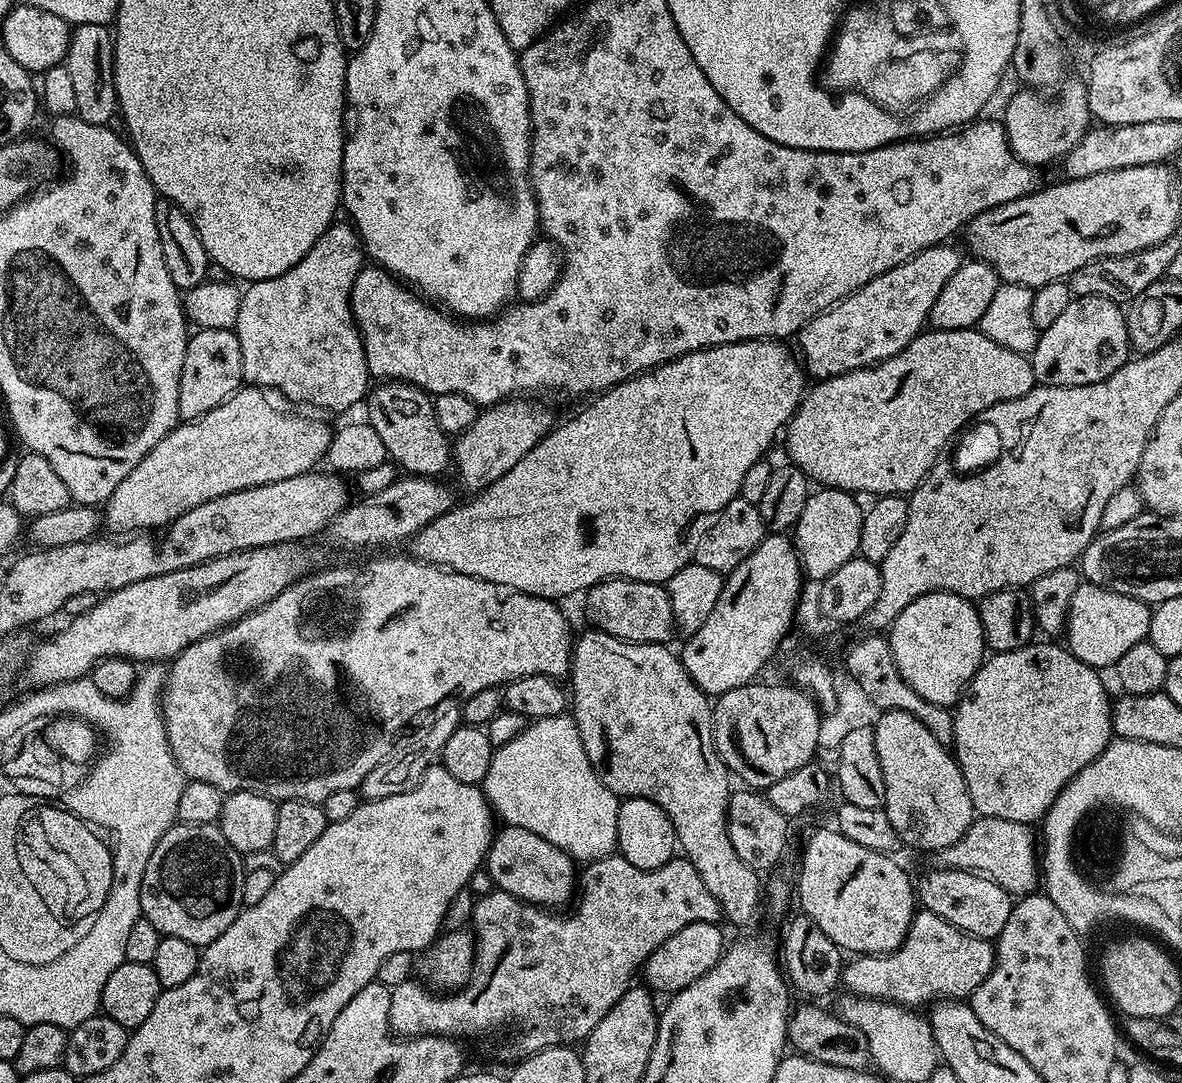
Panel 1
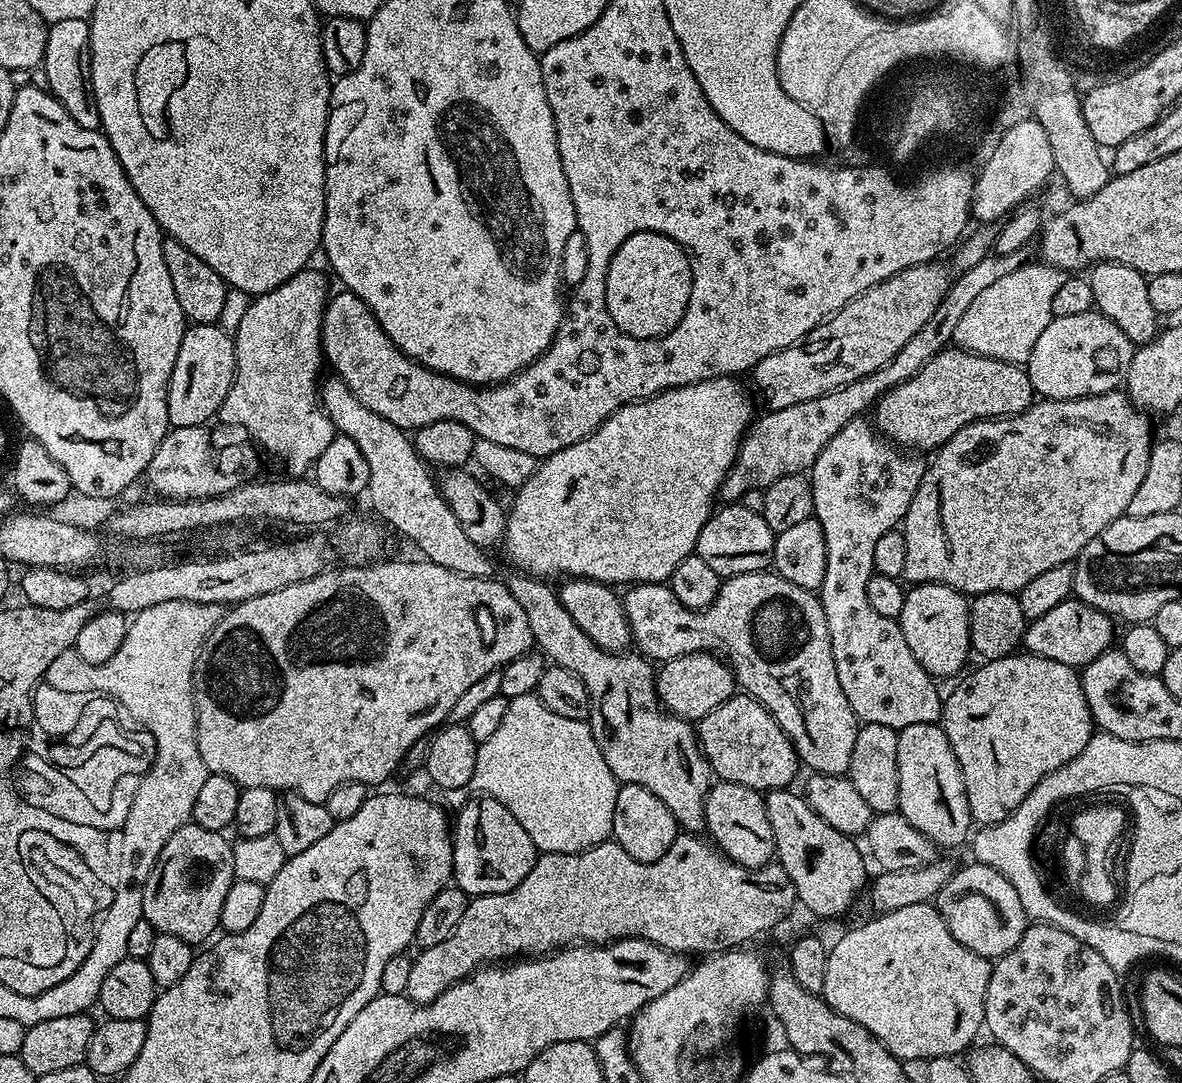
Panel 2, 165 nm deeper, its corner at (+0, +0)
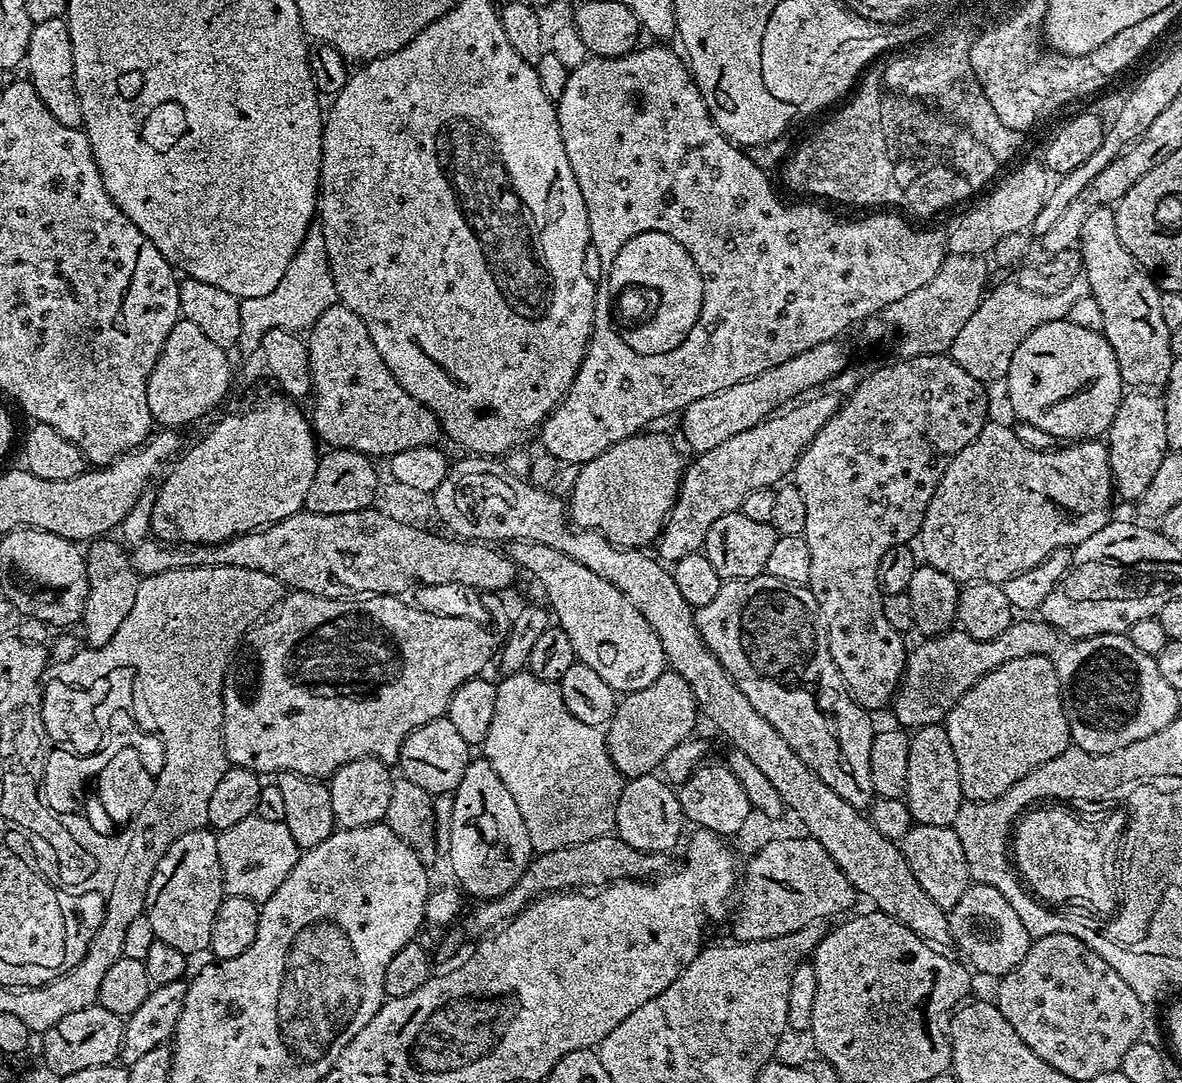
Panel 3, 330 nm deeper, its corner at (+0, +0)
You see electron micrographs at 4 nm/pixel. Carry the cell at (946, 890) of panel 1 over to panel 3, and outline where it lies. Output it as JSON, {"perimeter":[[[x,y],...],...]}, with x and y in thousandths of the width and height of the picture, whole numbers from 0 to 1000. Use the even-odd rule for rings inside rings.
{"perimeter":[[[820,815],[807,837],[801,839],[801,843],[805,872],[827,898],[829,897],[832,901],[845,903],[858,896],[858,892],[868,885],[868,877],[873,873],[874,865],[870,863],[870,857],[865,855],[861,840],[858,840],[858,837],[854,837],[854,833],[851,833],[851,829],[848,829],[847,824],[841,822],[841,818]]]}

